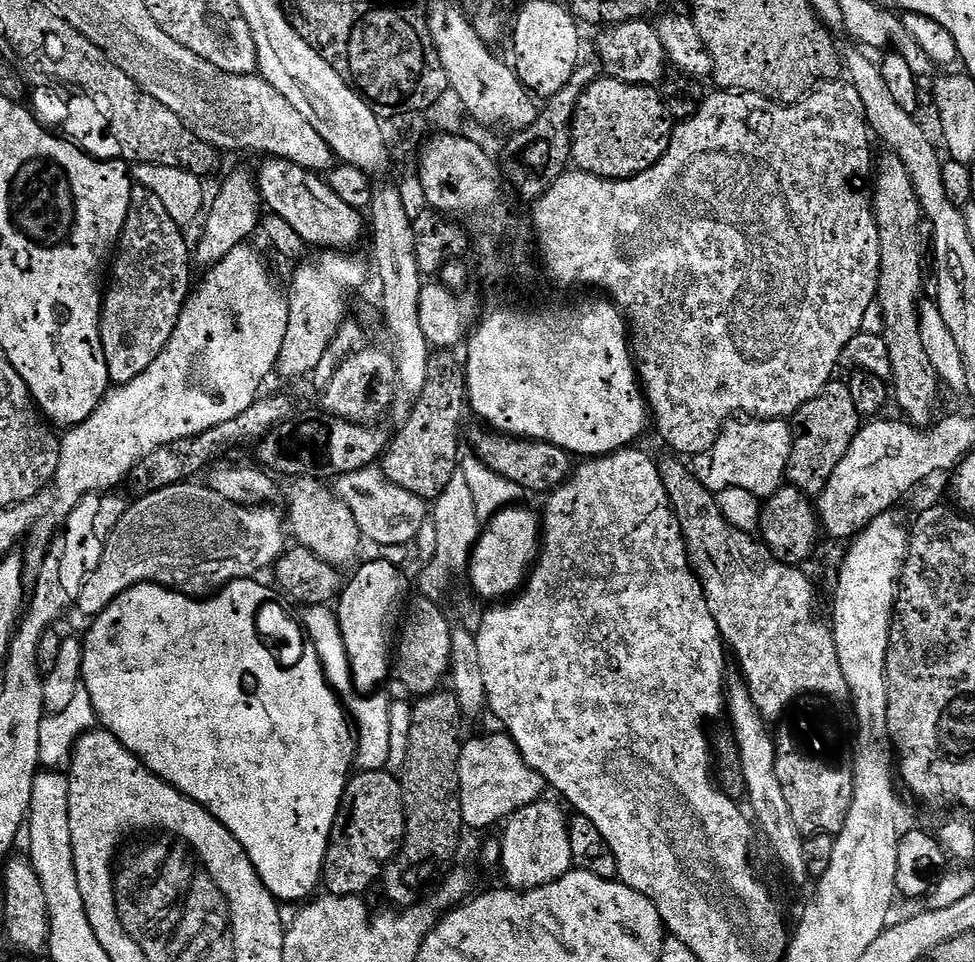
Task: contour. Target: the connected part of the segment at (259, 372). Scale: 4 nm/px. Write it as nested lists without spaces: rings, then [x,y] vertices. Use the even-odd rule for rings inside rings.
[[[242,246],[233,251],[228,259],[215,264],[205,273],[207,275],[204,281],[201,282],[197,292],[195,289],[195,292],[185,301],[183,312],[175,324],[174,334],[170,338],[170,342],[166,342],[162,354],[158,354],[158,358],[154,358],[154,362],[150,362],[150,366],[146,366],[146,370],[142,374],[138,374],[138,378],[134,378],[134,382],[109,387],[108,392],[103,396],[102,402],[95,408],[94,414],[86,421],[69,427],[65,431],[67,432],[66,434],[63,433],[60,443],[60,483],[62,482],[60,498],[65,504],[68,504],[68,513],[79,507],[83,500],[88,498],[88,494],[96,491],[96,493],[99,493],[117,489],[114,487],[127,475],[129,477],[146,457],[157,455],[161,449],[177,445],[179,444],[178,442],[187,442],[190,437],[200,436],[214,426],[222,426],[222,422],[230,422],[234,418],[238,418],[238,414],[245,412],[261,395],[260,383],[268,375],[273,375],[276,359],[282,350],[282,338],[286,338],[288,302],[285,293],[276,289],[276,284],[272,281],[271,274],[260,265],[259,254],[248,247]]]

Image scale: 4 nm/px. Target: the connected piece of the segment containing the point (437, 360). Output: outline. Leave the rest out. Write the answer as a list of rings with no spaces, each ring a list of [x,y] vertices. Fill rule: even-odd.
[[[436,350],[431,353],[428,357],[428,369],[426,370],[426,386],[422,386],[422,394],[415,397],[414,403],[416,404],[412,408],[412,413],[408,416],[408,421],[397,430],[396,436],[391,437],[390,443],[382,457],[382,471],[386,474],[386,478],[389,479],[390,483],[394,486],[402,487],[404,490],[408,490],[410,494],[417,495],[418,498],[424,500],[425,502],[435,501],[437,496],[442,494],[442,490],[446,490],[446,486],[450,486],[450,478],[457,475],[458,472],[458,461],[461,459],[460,456],[460,444],[456,439],[460,436],[460,423],[464,420],[464,408],[466,412],[466,401],[468,398],[468,386],[466,383],[466,368],[460,360],[456,357],[457,353],[452,350]]]

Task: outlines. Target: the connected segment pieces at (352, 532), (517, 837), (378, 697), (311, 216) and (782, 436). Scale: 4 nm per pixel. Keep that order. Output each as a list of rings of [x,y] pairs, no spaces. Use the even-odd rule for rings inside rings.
[[[305,474],[291,481],[292,489],[288,492],[288,512],[286,524],[296,535],[295,543],[301,548],[310,550],[327,564],[345,566],[360,552],[362,537],[358,530],[358,522],[354,522],[354,514],[342,498],[338,498],[331,487],[328,488],[315,475]]]
[[[548,798],[513,813],[503,825],[504,836],[500,840],[499,867],[504,868],[507,887],[513,890],[537,888],[543,884],[554,882],[568,872],[574,865],[570,854],[570,834],[568,833],[569,817]]]
[[[314,604],[303,609],[304,630],[314,642],[314,654],[326,657],[324,673],[329,684],[336,691],[341,701],[346,702],[346,711],[354,725],[354,743],[356,745],[355,767],[362,772],[382,772],[389,767],[388,759],[392,756],[392,704],[377,690],[371,694],[358,694],[356,683],[352,680],[350,662],[346,646],[342,642],[340,619],[331,607]]]
[[[268,158],[263,162],[260,173],[254,176],[261,201],[271,215],[290,222],[305,245],[312,247],[313,244],[316,250],[352,250],[363,236],[365,238],[365,213],[342,202],[342,198],[332,192],[327,179],[289,160]]]
[[[733,418],[720,429],[714,446],[708,452],[695,457],[694,471],[698,482],[714,494],[737,488],[750,490],[750,494],[767,498],[785,483],[790,454],[792,453],[793,429],[783,419]]]

